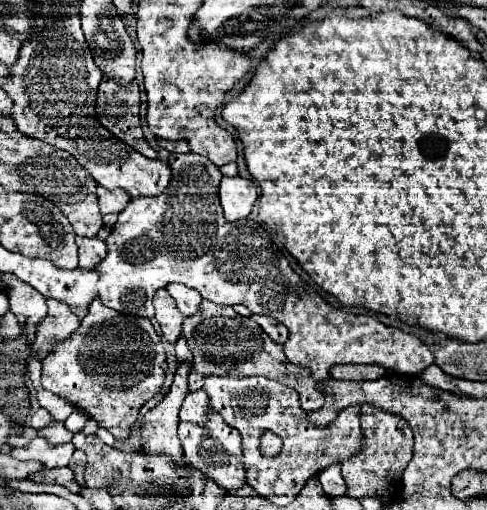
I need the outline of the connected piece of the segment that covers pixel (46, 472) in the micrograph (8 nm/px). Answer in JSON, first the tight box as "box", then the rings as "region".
{"box":[30,467,80,493],"region":[[[62,467],[62,469],[42,469],[42,471],[34,473],[30,479],[42,481],[42,483],[60,483],[60,485],[68,487],[72,493],[78,493],[78,487],[80,487],[74,479],[74,473],[66,467]]]}

